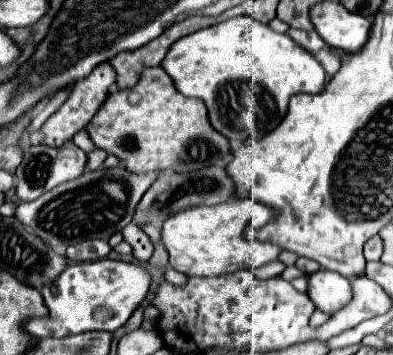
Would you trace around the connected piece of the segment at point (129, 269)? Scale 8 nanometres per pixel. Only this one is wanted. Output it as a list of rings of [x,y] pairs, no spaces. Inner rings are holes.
[[[91,261],[73,263],[47,287],[43,287],[43,299],[49,309],[45,317],[33,317],[23,323],[23,329],[31,337],[69,337],[85,331],[115,331],[119,329],[135,311],[135,307],[147,297],[149,291],[149,271],[135,263],[125,261]]]

